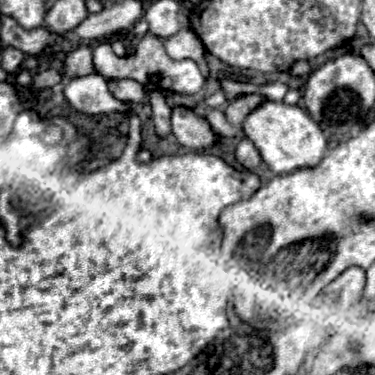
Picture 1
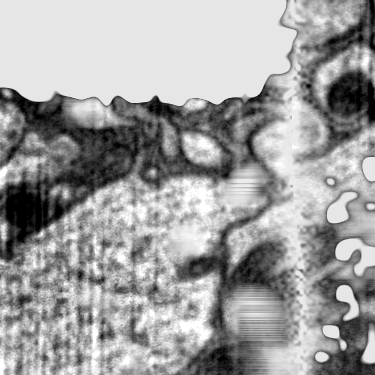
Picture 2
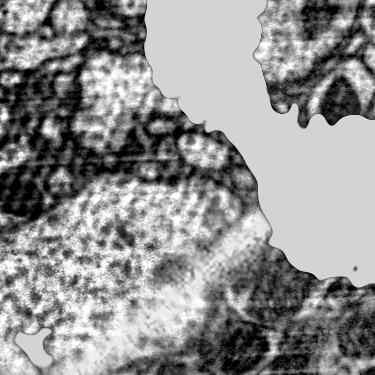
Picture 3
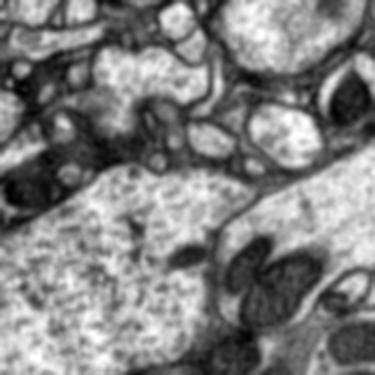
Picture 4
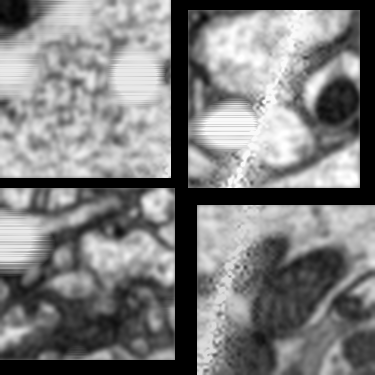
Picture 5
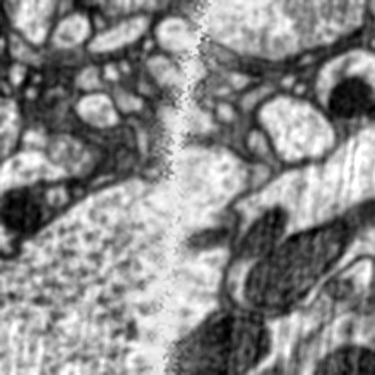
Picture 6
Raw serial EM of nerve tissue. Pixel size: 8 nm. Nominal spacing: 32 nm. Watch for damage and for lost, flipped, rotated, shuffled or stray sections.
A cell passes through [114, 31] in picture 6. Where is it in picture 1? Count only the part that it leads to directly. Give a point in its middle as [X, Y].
[121, 17]

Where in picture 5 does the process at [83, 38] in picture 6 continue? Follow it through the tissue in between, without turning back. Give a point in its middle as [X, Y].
[65, 192]

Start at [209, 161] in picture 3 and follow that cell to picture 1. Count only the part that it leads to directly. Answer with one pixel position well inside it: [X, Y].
[194, 133]

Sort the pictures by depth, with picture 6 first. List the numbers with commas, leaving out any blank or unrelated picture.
6, 1, 2, 5, 4, 3

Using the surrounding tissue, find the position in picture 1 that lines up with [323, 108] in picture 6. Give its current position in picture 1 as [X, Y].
[314, 118]

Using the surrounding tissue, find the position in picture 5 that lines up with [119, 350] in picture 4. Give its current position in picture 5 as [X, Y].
[99, 165]

